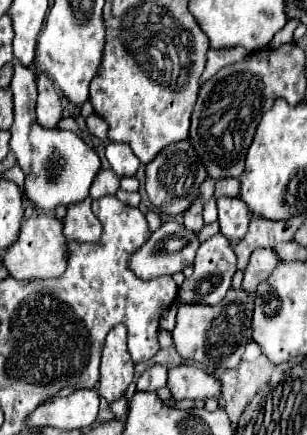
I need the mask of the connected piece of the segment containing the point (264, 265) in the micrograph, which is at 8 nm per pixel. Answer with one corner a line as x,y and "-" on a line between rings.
255,249
255,253
251,253
249,265
245,269
245,279
243,279
243,289
247,293
255,293
259,283
267,281
267,277
271,275
271,269
275,269
279,265
279,255
273,249

